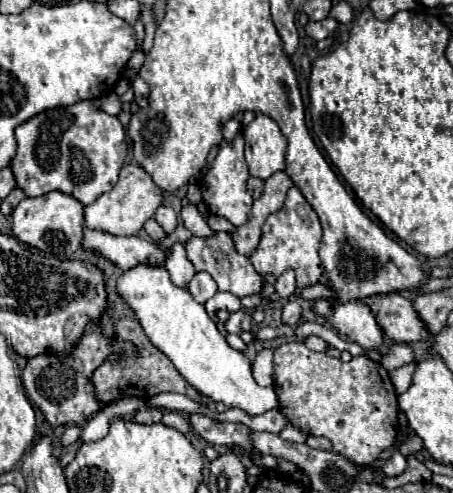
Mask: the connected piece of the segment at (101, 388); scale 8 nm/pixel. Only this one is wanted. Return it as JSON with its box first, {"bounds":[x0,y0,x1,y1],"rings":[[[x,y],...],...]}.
{"bounds":[92,319,202,405],"rings":[[[120,319],[116,323],[116,341],[122,343],[132,343],[138,351],[138,357],[120,357],[120,355],[110,355],[92,375],[92,383],[94,383],[94,393],[96,393],[96,401],[102,405],[108,405],[116,399],[122,397],[140,397],[140,399],[148,399],[154,397],[158,393],[166,393],[166,391],[174,391],[174,393],[182,393],[186,397],[190,397],[192,401],[200,403],[202,395],[176,371],[176,367],[172,365],[172,361],[160,351],[156,349],[150,339],[144,335],[142,327],[138,321],[134,319]]]}

